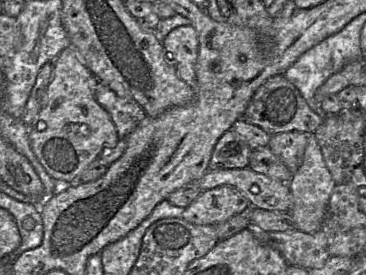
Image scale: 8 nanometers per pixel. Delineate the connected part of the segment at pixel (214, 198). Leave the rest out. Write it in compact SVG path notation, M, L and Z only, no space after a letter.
M223 185L202 191L181 218L195 225L217 225L249 206L249 200L238 189Z

